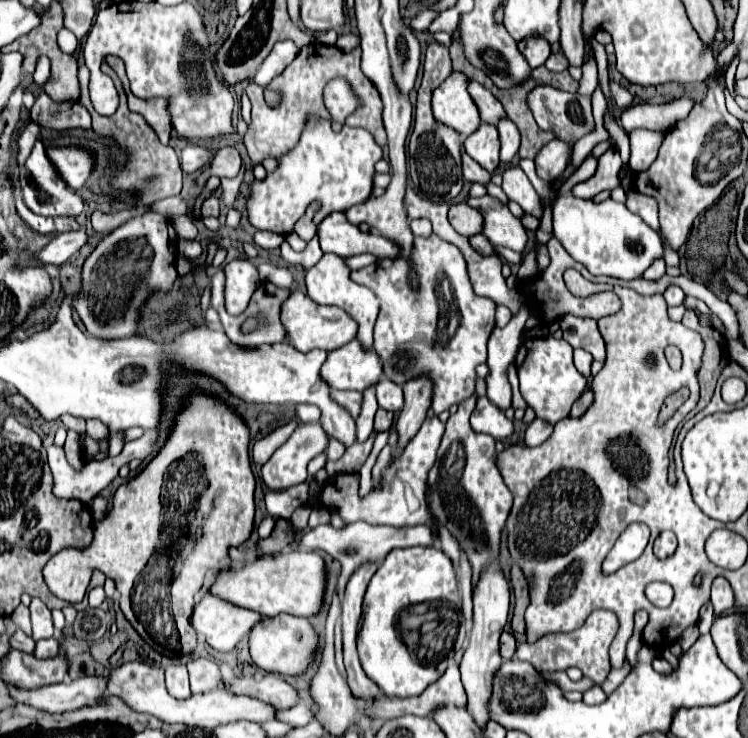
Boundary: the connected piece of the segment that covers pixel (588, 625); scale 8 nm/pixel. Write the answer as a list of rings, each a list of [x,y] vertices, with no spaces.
[[[597,609],[589,615],[589,619],[571,633],[549,633],[543,635],[537,643],[517,643],[515,657],[521,661],[531,663],[539,671],[565,671],[567,667],[581,669],[583,677],[589,677],[593,683],[601,685],[611,671],[609,665],[609,645],[617,633],[617,617],[611,615],[611,611]]]

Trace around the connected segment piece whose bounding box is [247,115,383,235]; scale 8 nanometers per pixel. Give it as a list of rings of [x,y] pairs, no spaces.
[[[309,115],[297,147],[281,155],[275,171],[267,173],[263,181],[255,179],[251,183],[247,197],[249,223],[255,229],[287,235],[305,215],[305,209],[313,199],[321,201],[321,211],[313,217],[315,225],[319,225],[333,211],[347,211],[353,205],[365,203],[373,189],[373,167],[381,157],[383,149],[375,143],[369,131],[347,125],[343,125],[341,131],[335,131],[331,121]]]

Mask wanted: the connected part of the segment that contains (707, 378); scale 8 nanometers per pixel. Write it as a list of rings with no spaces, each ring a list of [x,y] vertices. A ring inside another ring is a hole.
[[[687,311],[683,317],[683,325],[689,329],[695,329],[703,341],[705,341],[705,353],[703,353],[703,363],[699,369],[700,399],[697,407],[689,413],[689,419],[703,407],[707,407],[711,401],[711,395],[715,391],[715,383],[721,375],[721,359],[723,359],[723,345],[721,345],[721,335],[713,327],[701,327],[697,317]]]

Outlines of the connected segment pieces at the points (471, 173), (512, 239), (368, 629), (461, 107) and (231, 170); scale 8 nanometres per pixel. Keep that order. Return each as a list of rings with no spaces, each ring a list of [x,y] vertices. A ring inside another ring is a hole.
[[[461,149],[461,155],[463,155],[463,179],[471,181],[471,183],[481,183],[485,185],[489,179],[491,179],[491,173],[485,171],[477,161],[473,161],[463,149]]]
[[[469,197],[467,203],[475,207],[483,215],[483,235],[493,243],[493,245],[503,245],[509,247],[517,253],[525,251],[527,245],[527,233],[521,221],[495,197]]]
[[[435,547],[393,549],[369,581],[357,631],[357,649],[363,671],[391,697],[421,695],[425,687],[435,683],[447,669],[447,653],[453,649],[459,619],[431,619],[427,621],[427,633],[423,621],[423,625],[409,627],[411,635],[403,635],[401,615],[407,613],[409,607],[421,603],[449,603],[453,611],[459,611],[461,597],[453,563]]]
[[[451,73],[435,91],[433,91],[433,117],[461,133],[463,137],[471,135],[481,119],[479,111],[467,93],[467,77],[463,73]]]
[[[227,145],[227,147],[221,147],[217,151],[209,169],[201,171],[199,177],[195,179],[195,183],[197,183],[197,187],[203,187],[211,175],[217,175],[219,179],[223,179],[223,177],[237,177],[239,171],[241,171],[241,157],[239,157],[235,147]]]

